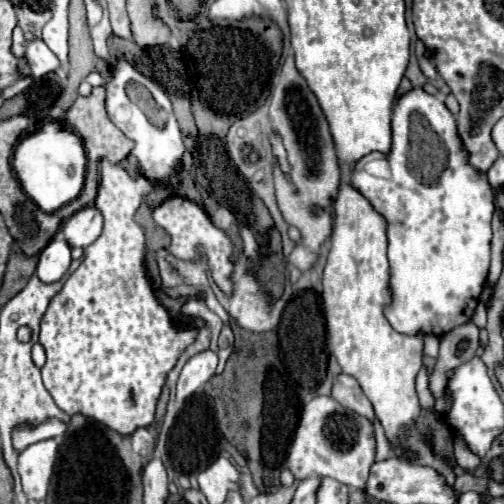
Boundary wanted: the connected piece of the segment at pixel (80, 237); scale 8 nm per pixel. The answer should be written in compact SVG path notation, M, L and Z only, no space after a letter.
M92 205L84 207L84 209L76 211L72 217L64 219L60 231L62 231L68 247L84 249L90 243L94 243L98 239L98 235L102 233L102 215Z

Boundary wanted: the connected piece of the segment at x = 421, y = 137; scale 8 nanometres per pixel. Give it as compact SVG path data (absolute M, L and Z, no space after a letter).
M414 87L412 91L408 91L406 95L400 97L400 101L394 107L392 113L392 147L390 151L378 153L372 151L368 155L364 155L364 159L360 159L354 169L350 171L350 183L356 191L360 191L374 207L374 211L378 211L384 219L386 219L386 237L388 237L388 263L390 263L390 295L392 301L388 307L384 307L384 315L388 319L388 323L392 325L394 331L402 333L402 335L436 335L442 337L444 333L452 331L454 327L460 327L464 323L468 323L474 315L474 309L478 305L480 293L486 285L486 277L488 277L488 267L490 267L490 239L492 239L492 213L494 213L494 189L488 183L486 173L476 171L476 167L472 167L468 163L468 151L464 151L464 145L460 143L460 135L458 135L458 127L456 127L456 117L446 109L444 101L428 95L422 87Z

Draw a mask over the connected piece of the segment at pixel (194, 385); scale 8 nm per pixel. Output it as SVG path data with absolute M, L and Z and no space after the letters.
M212 349L192 355L178 377L178 391L176 391L178 401L184 401L200 387L204 387L204 383L216 373L216 365L218 365L218 357Z

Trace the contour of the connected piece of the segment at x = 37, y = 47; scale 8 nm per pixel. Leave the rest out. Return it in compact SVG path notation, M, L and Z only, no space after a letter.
M42 39L28 41L28 45L26 45L26 59L28 59L32 75L36 79L44 77L48 73L54 73L54 71L58 71L62 67L60 59L46 47L46 43Z

